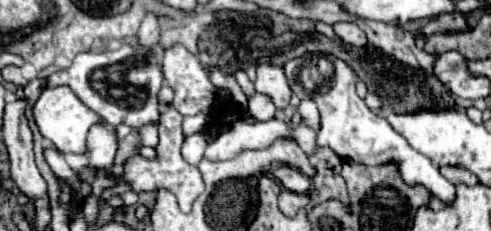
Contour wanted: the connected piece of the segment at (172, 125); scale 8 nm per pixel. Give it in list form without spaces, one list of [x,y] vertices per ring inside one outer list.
[[[166,109],[160,115],[160,143],[156,145],[156,159],[146,159],[142,155],[134,155],[130,157],[124,167],[122,167],[122,181],[126,185],[132,187],[132,191],[144,193],[144,191],[158,191],[158,189],[168,189],[174,195],[178,195],[178,205],[186,207],[186,213],[192,209],[194,199],[204,191],[204,183],[200,177],[200,171],[192,165],[188,165],[182,155],[180,155],[180,147],[182,147],[182,115],[176,109]]]

